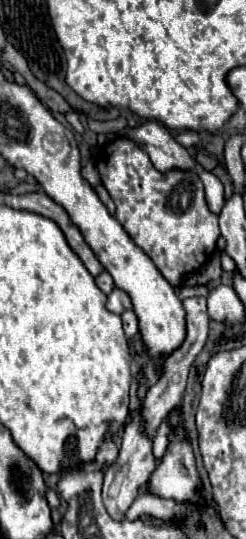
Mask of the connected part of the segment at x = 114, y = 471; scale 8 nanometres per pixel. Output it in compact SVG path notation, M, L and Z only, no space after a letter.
M140 412L132 414L132 422L126 426L124 436L122 436L122 444L120 444L120 456L118 460L106 470L106 478L104 478L104 490L102 490L102 498L104 498L104 506L108 510L108 514L122 522L126 520L126 510L132 506L132 502L138 496L138 488L142 484L148 482L148 476L152 474L152 470L156 468L156 460L152 456L152 440L144 434L144 424L142 424L142 416Z

